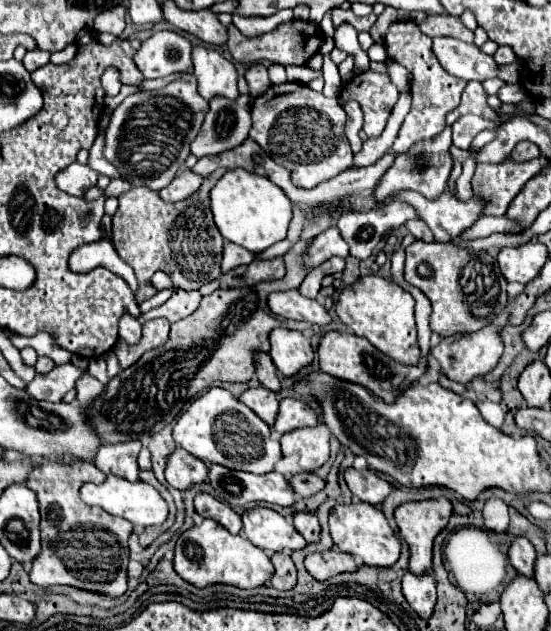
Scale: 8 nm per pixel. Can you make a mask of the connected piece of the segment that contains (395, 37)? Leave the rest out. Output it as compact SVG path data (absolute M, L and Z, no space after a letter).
M410 20L390 24L388 36L386 36L386 52L388 52L388 58L396 60L404 68L408 68L408 72L412 74L412 84L410 84L412 86L410 88L412 108L410 108L408 116L404 118L398 138L394 140L394 146L392 146L392 150L400 154L400 152L408 150L414 142L434 138L436 134L440 134L444 130L444 126L446 126L444 118L450 110L454 110L460 104L460 94L468 82L460 80L456 76L450 76L448 72L442 70L436 56L432 54L432 38L422 34L420 28Z

